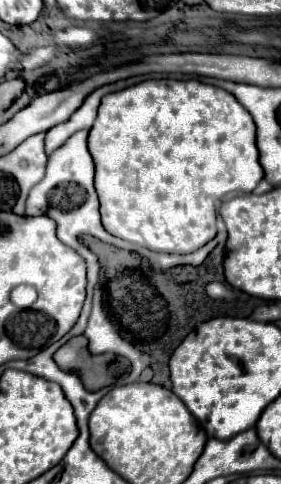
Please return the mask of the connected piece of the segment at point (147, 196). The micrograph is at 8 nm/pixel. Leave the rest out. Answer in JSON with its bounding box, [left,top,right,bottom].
[88,80,264,254]

